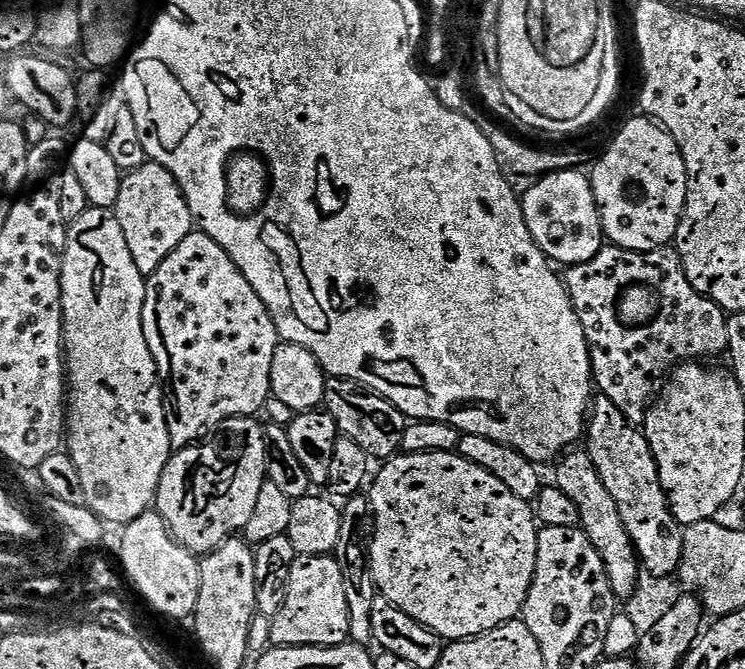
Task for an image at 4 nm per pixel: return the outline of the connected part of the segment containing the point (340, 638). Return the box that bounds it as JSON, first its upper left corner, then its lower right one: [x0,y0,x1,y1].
[270,555,348,648]

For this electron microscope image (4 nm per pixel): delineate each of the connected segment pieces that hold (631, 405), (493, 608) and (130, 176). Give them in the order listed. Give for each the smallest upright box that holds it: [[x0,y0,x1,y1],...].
[[562,246,728,425],[366,452,538,642],[115,162,194,277]]

